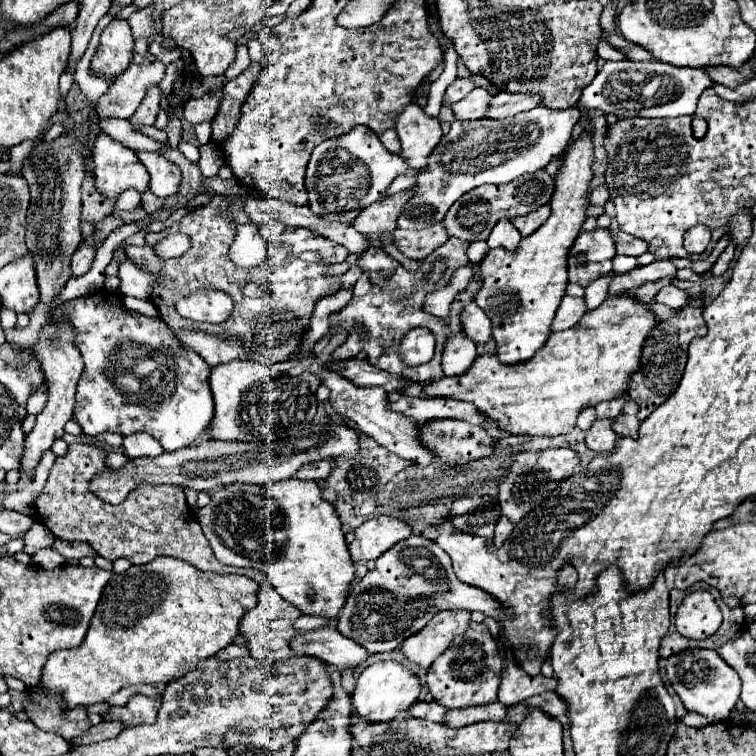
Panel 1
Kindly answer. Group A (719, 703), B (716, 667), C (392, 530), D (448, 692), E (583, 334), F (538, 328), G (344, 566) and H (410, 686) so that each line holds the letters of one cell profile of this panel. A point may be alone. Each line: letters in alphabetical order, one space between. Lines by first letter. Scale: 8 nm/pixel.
A B
C
D
E
F
G
H

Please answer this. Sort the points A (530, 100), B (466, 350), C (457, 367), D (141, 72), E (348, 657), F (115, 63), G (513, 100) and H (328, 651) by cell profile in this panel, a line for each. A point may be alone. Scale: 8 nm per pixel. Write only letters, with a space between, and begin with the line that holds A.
A G
B C
D
E H
F

